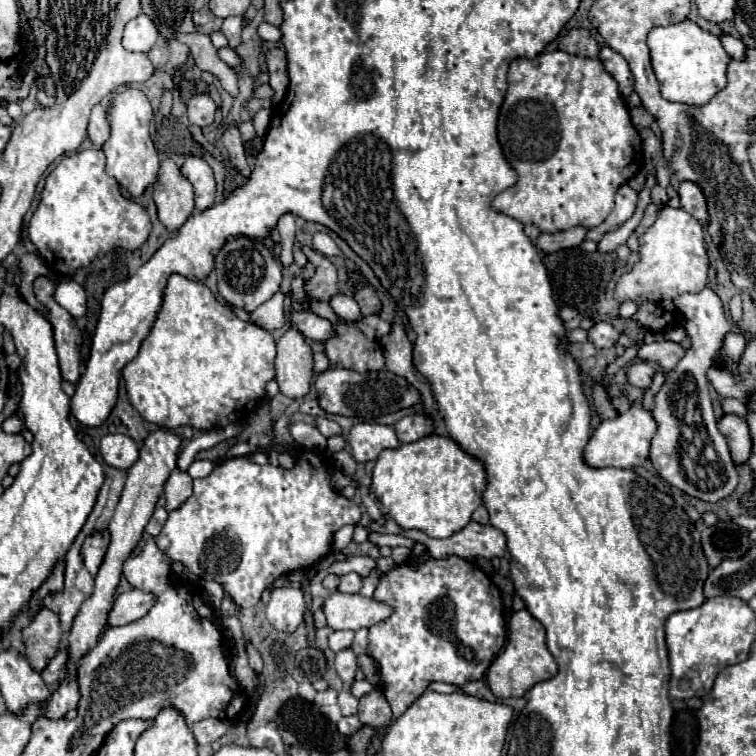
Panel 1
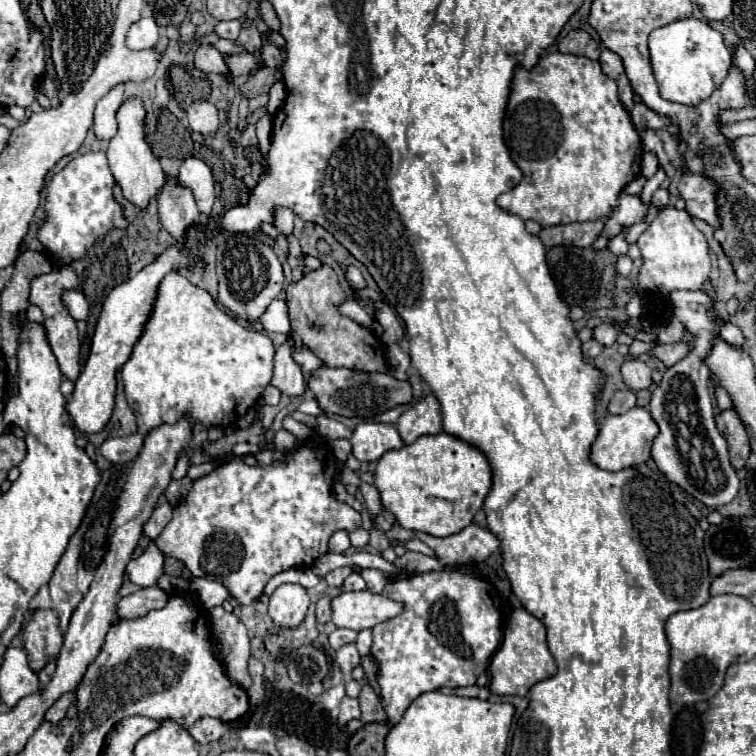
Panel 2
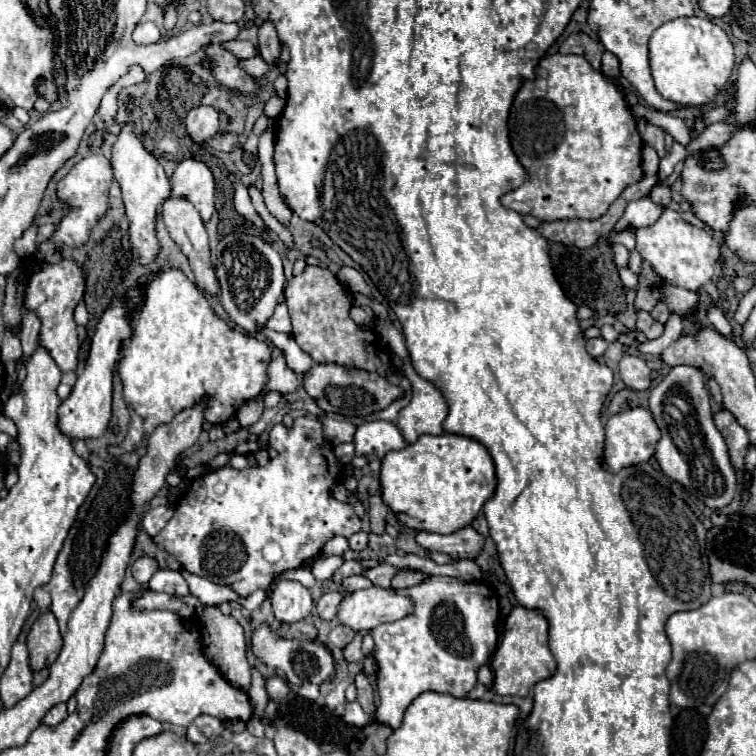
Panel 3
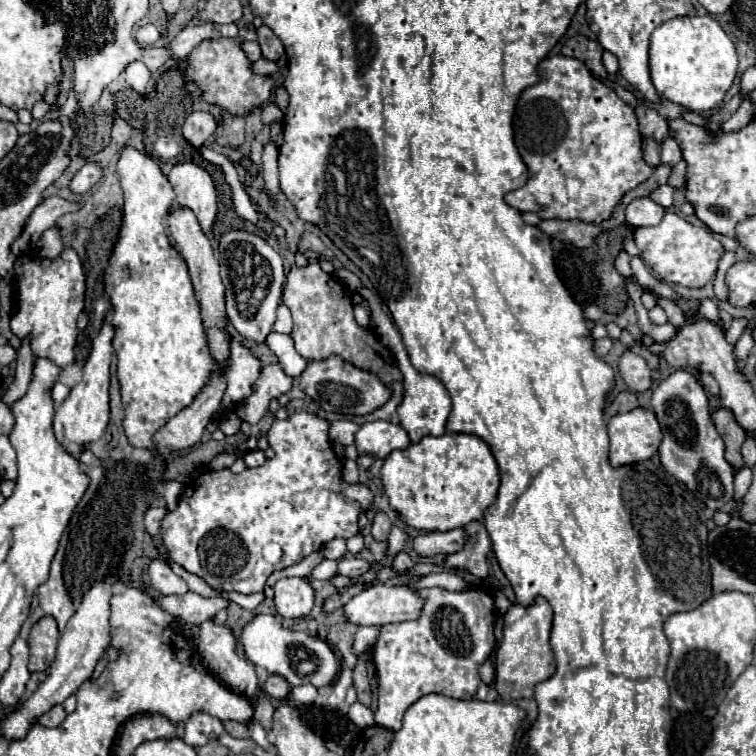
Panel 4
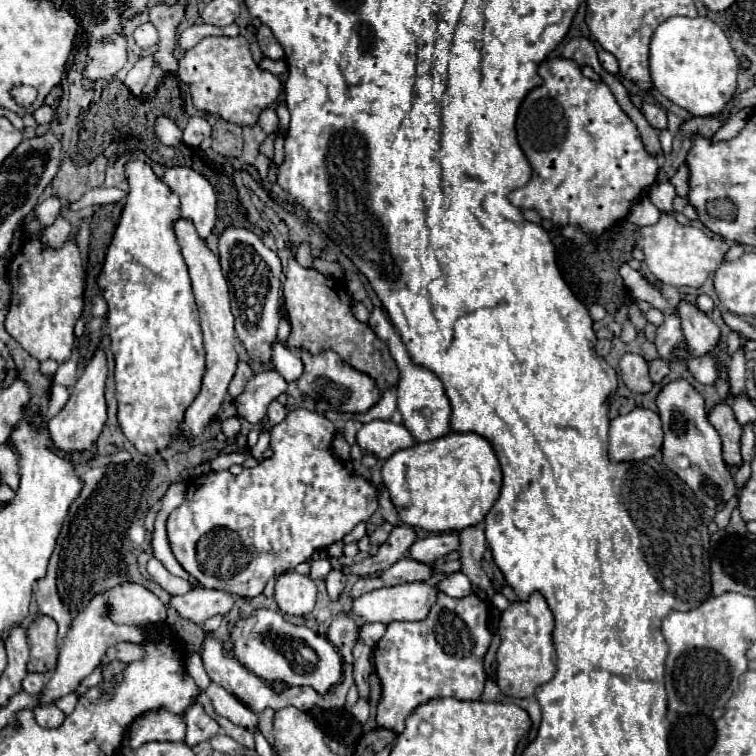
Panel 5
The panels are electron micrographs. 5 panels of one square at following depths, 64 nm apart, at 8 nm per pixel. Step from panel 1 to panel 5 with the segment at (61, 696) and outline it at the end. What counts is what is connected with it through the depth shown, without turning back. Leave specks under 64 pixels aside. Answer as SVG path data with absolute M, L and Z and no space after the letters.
M42 704L36 706L34 710L34 718L42 728L58 728L64 720L64 714L54 706L54 704Z

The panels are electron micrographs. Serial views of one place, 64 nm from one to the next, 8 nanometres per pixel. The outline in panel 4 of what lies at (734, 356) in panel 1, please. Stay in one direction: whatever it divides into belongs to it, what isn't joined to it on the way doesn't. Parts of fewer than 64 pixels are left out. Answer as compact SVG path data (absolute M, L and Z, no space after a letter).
M704 298L702 302L700 302L700 316L704 316L704 318L708 318L708 320L712 320L712 322L718 322L718 306L710 300L710 298Z

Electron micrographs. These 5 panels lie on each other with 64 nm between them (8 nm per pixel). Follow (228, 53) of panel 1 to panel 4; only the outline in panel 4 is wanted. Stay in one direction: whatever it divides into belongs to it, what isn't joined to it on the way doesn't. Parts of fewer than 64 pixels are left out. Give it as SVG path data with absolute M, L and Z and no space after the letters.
M260 58L258 62L254 62L254 72L256 74L276 74L276 72L280 72L280 66L278 66L278 62Z

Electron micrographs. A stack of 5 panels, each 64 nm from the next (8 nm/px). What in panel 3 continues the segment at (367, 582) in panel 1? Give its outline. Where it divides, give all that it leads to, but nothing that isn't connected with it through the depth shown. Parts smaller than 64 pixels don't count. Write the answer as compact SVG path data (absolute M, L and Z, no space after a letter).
M382 562L374 568L365 570L363 575L367 577L373 585L380 586L382 588L389 588L391 586L392 578L402 570L408 570L407 568L395 567Z

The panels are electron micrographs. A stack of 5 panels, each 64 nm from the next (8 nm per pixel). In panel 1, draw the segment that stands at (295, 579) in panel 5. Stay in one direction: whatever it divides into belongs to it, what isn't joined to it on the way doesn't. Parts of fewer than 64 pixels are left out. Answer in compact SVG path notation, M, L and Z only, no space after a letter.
M300 586L274 588L266 604L266 618L280 632L294 632L304 622L306 600Z

